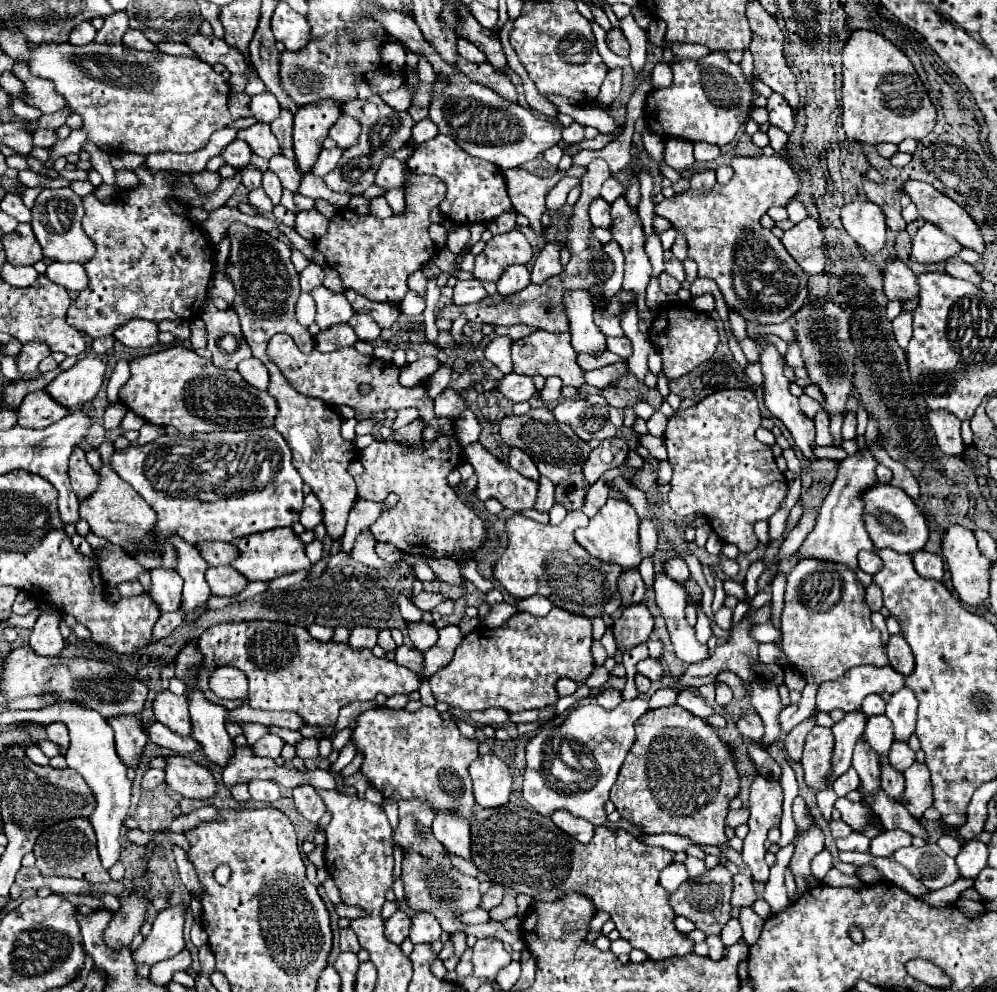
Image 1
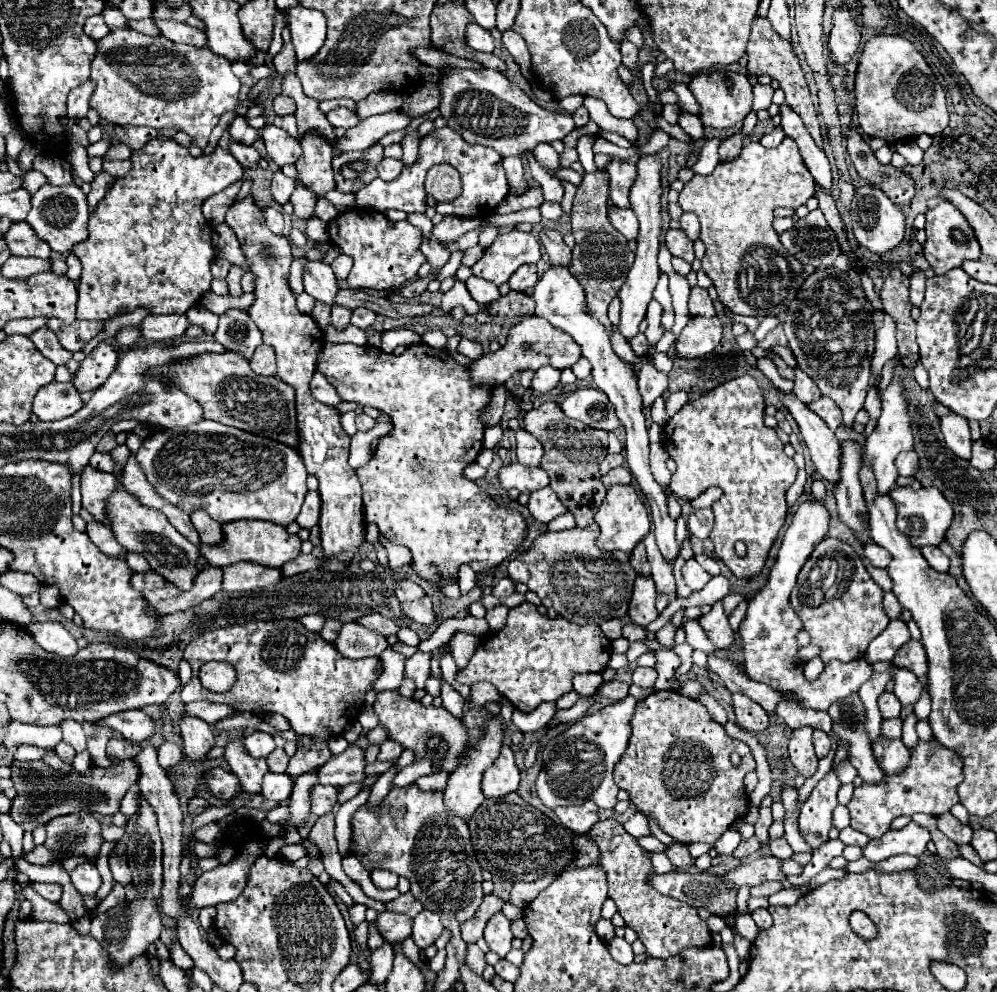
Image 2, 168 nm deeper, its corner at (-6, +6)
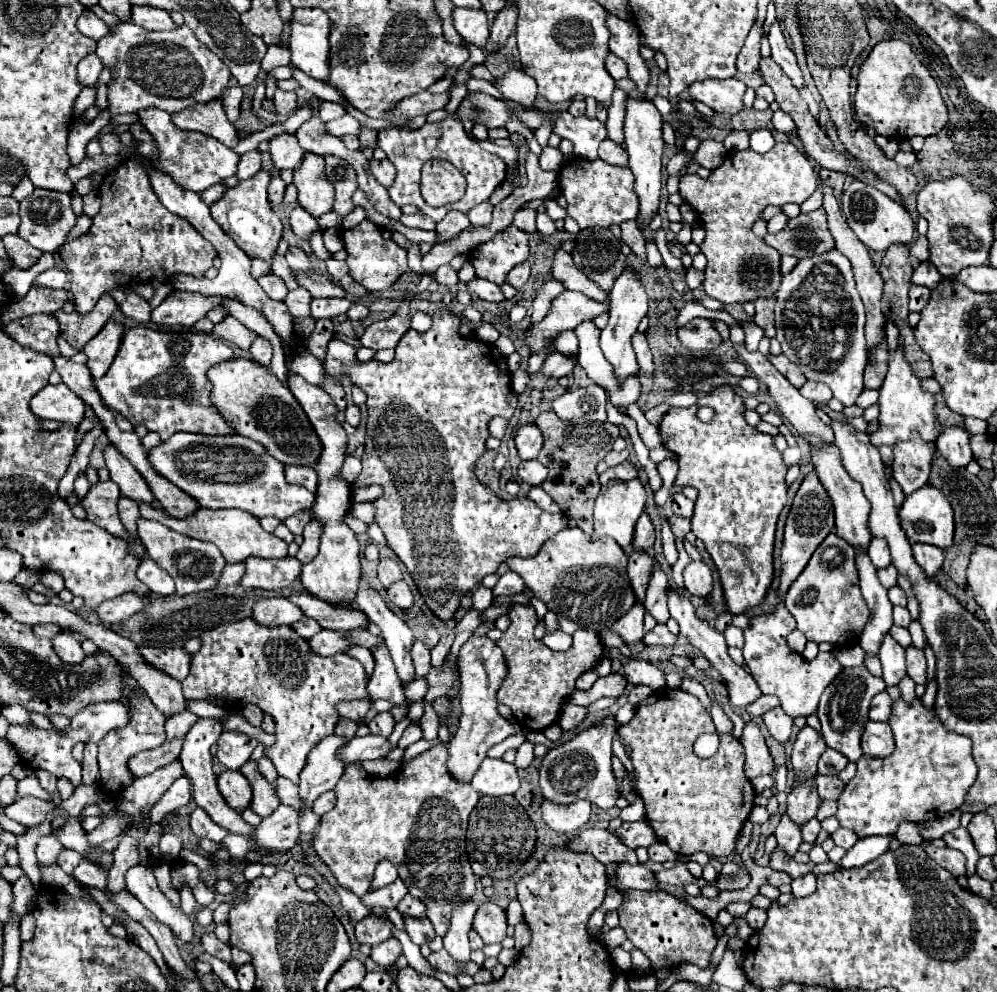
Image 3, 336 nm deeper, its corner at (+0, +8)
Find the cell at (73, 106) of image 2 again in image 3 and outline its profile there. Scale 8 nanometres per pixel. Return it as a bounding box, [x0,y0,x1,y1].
[78,54,102,88]

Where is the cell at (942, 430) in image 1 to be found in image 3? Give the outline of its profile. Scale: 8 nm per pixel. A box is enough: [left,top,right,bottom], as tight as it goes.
[936,426,972,468]

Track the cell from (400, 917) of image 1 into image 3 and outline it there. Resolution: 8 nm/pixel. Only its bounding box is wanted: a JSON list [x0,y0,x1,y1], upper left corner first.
[356,914,392,944]

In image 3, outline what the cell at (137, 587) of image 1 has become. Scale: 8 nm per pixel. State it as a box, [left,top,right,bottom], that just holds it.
[136,558,174,596]

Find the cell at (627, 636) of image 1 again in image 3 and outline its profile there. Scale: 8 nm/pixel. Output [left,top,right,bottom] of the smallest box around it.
[628,552,652,604]

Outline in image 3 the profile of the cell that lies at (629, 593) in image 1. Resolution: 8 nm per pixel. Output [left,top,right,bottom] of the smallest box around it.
[632,512,654,554]

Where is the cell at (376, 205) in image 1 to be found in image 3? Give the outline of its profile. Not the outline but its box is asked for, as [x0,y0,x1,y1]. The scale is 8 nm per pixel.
[400,214,436,230]

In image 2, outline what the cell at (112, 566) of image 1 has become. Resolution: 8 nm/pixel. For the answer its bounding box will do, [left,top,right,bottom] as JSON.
[86,522,126,558]

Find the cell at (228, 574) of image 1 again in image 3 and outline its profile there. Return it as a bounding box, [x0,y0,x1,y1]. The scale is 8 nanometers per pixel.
[240,556,302,590]

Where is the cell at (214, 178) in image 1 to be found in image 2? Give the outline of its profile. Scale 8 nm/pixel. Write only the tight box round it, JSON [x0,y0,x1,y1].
[72,136,244,320]

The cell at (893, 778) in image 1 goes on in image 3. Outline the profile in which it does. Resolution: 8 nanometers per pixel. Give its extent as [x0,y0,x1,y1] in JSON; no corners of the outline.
[862,722,894,758]

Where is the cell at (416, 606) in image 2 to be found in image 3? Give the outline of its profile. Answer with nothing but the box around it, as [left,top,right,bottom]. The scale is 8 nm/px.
[386,580,414,610]

